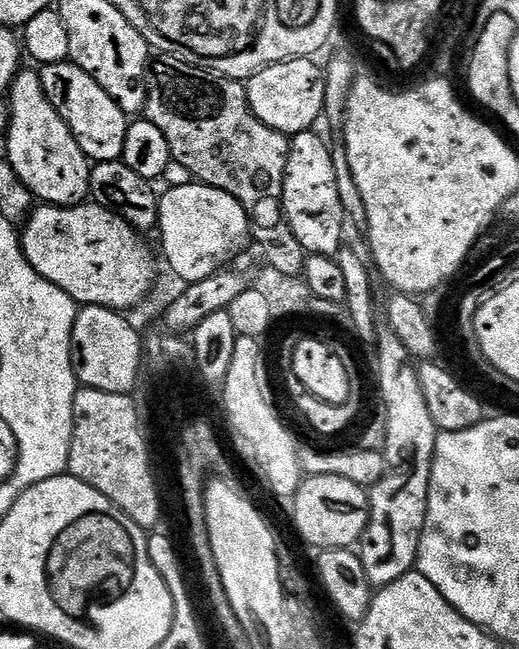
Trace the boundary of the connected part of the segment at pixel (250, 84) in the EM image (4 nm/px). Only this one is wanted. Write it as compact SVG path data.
M312 58L287 60L266 66L261 72L249 76L246 87L252 113L263 124L283 132L289 138L315 129L316 119L325 115L324 73L321 65L316 65L316 62Z

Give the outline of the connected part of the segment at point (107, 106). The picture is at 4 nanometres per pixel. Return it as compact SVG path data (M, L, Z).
M68 60L45 64L39 69L39 73L42 90L50 100L50 106L54 106L62 122L70 126L74 138L88 155L89 161L101 164L121 159L124 154L126 130L130 123L129 113L124 112L106 94L106 90L102 90L102 86L98 86L98 82L90 78L90 74L86 74L86 70Z

